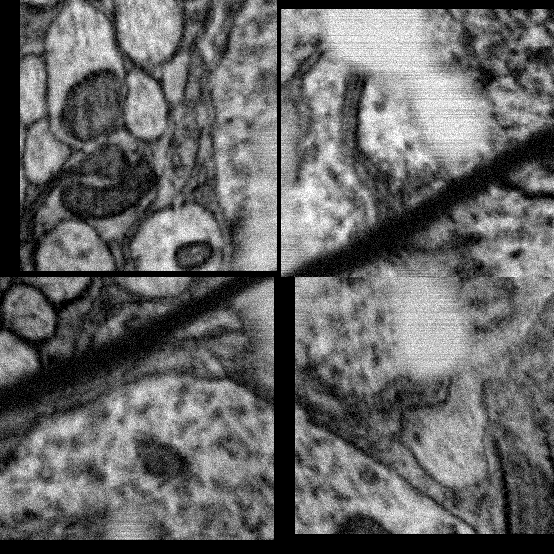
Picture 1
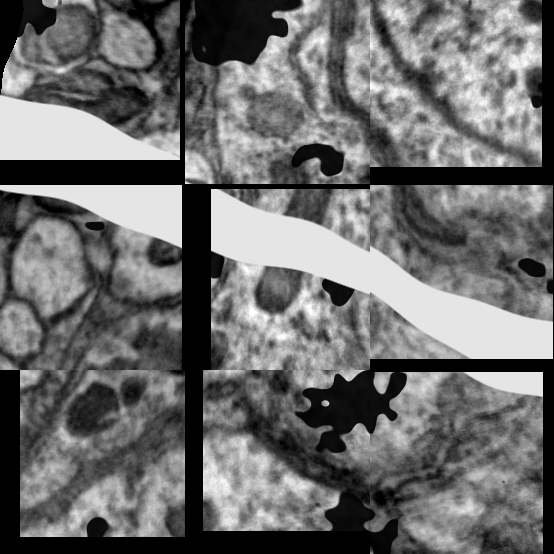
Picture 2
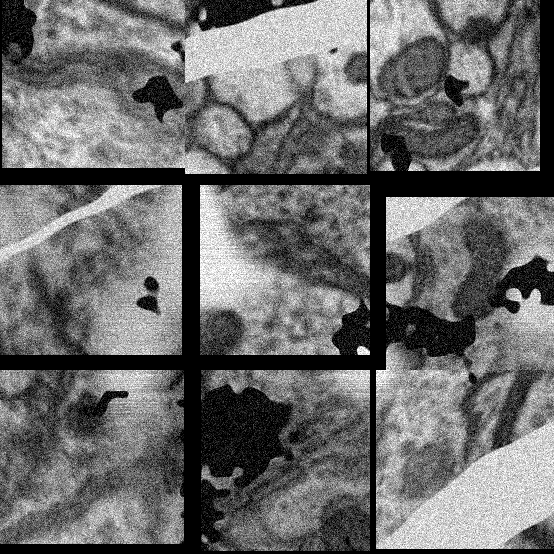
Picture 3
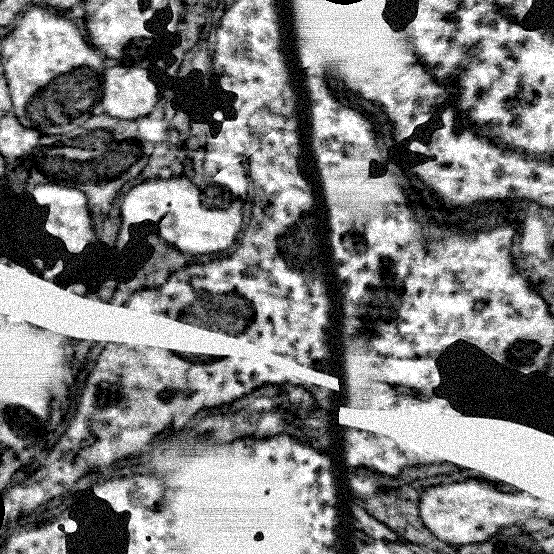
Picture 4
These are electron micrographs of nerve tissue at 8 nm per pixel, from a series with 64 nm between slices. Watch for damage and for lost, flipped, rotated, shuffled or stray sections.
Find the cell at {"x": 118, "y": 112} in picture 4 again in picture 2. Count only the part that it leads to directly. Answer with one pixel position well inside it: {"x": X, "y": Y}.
{"x": 128, "y": 44}

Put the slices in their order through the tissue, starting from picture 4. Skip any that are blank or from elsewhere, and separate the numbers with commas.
4, 3, 2, 1

